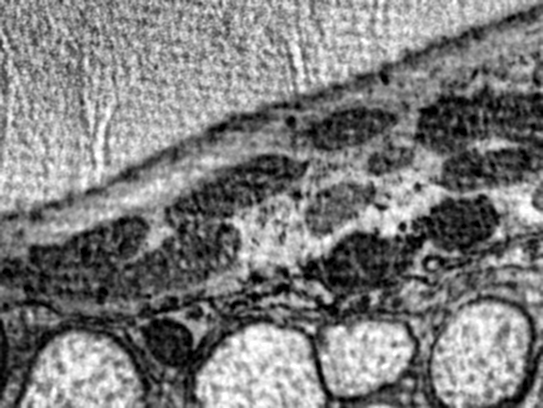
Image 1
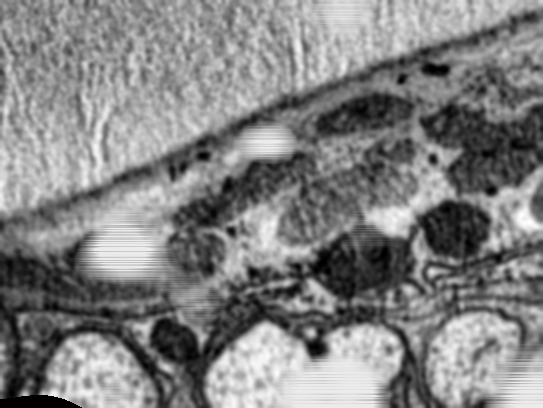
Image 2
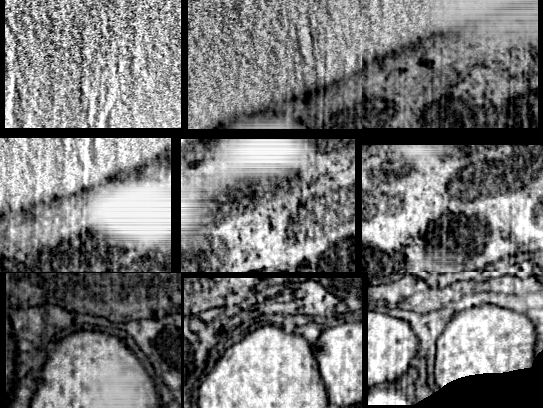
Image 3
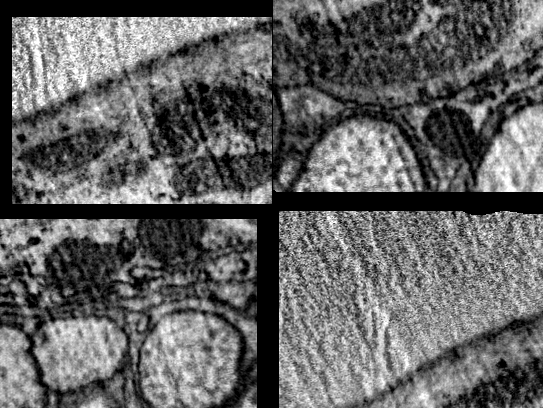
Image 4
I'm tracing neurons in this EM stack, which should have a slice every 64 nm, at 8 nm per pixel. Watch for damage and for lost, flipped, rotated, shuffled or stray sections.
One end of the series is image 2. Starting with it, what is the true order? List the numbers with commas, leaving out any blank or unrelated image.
2, 3, 1, 4

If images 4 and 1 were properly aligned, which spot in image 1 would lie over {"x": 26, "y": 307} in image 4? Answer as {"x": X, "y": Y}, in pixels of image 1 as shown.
{"x": 310, "y": 307}

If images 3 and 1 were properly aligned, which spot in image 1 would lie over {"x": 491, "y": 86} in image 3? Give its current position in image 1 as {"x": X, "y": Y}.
{"x": 493, "y": 100}

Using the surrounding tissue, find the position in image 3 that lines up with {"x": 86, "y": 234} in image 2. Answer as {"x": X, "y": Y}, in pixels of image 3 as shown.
{"x": 70, "y": 233}

